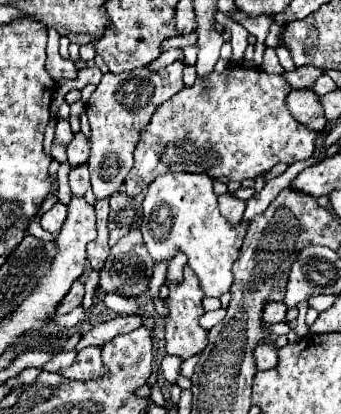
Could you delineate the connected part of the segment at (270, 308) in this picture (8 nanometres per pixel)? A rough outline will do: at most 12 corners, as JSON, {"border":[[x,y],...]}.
{"border":[[287,305],[265,307],[265,323],[287,323]]}

